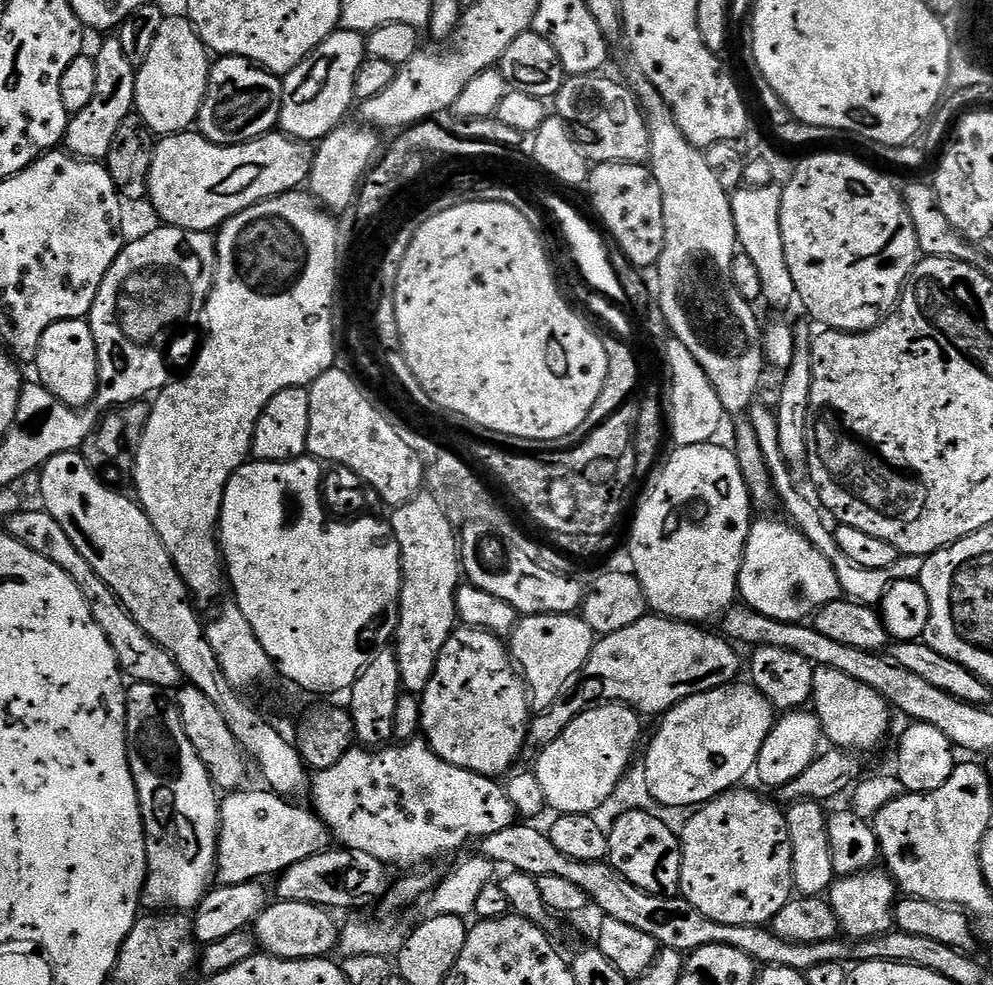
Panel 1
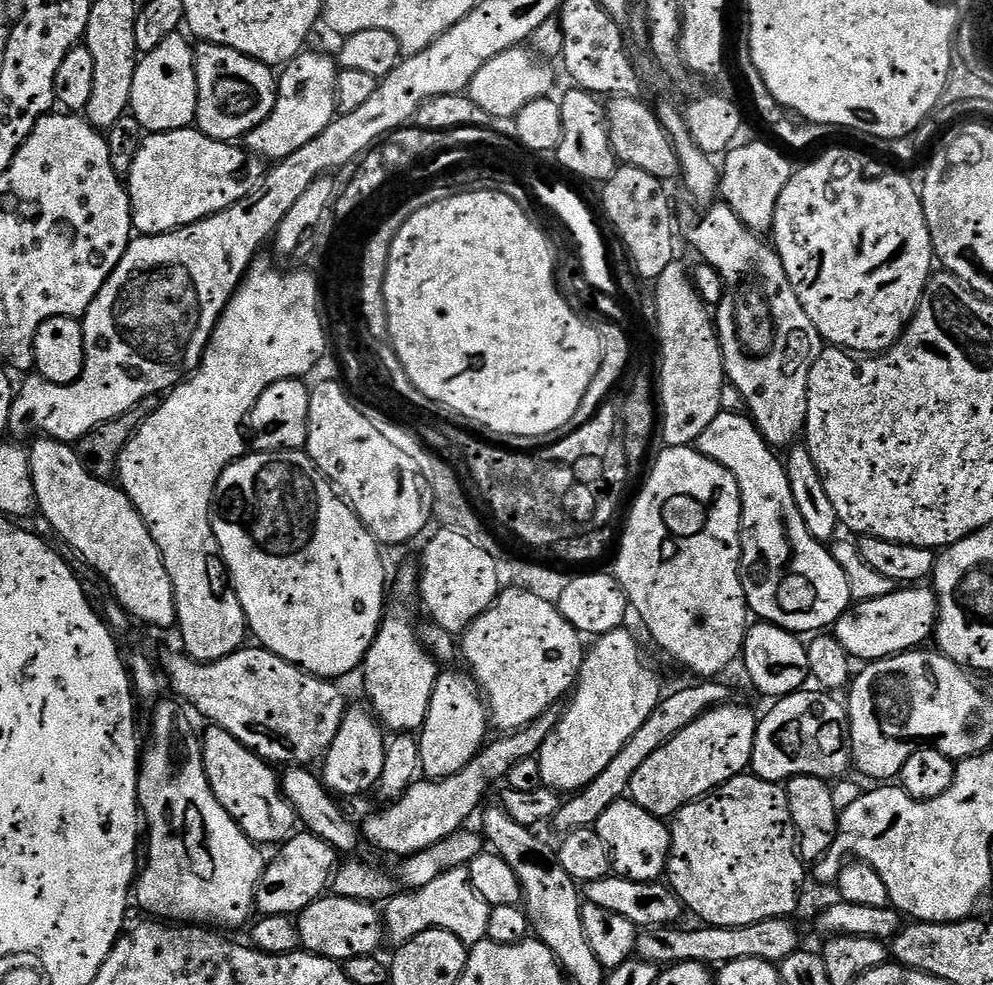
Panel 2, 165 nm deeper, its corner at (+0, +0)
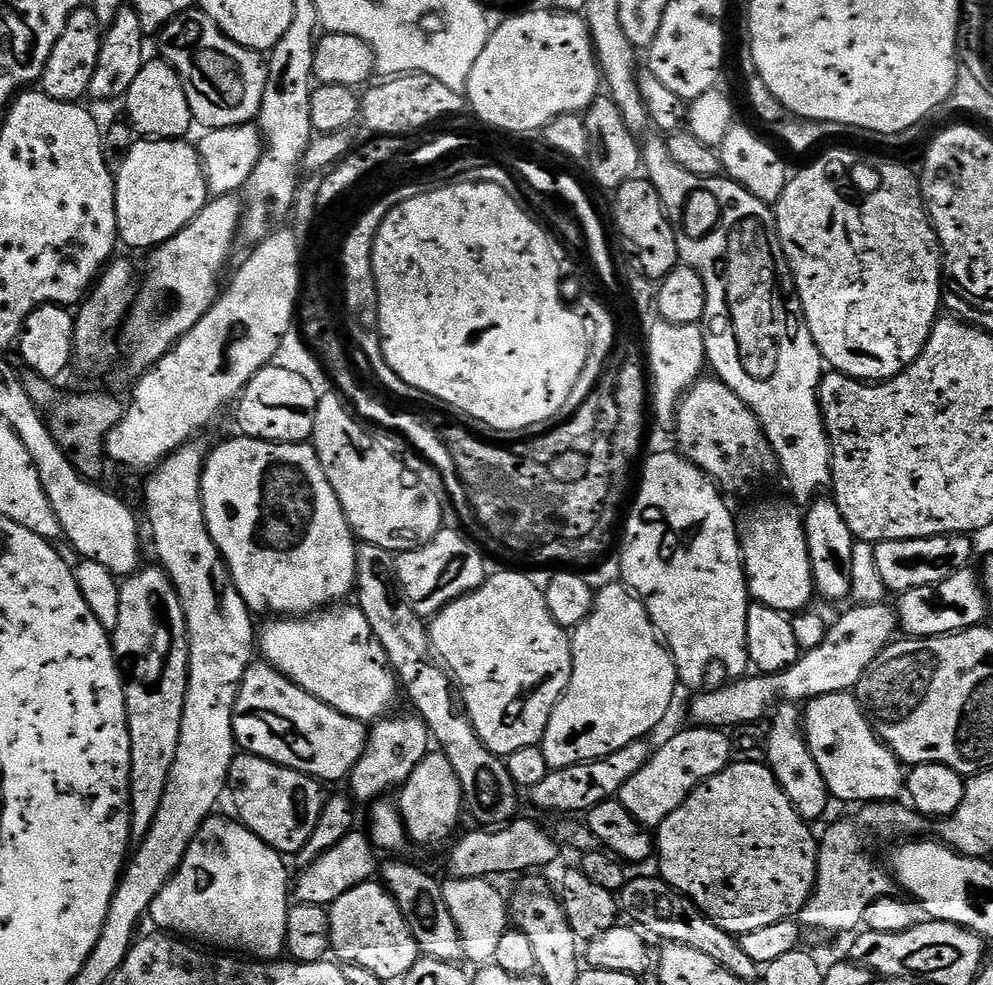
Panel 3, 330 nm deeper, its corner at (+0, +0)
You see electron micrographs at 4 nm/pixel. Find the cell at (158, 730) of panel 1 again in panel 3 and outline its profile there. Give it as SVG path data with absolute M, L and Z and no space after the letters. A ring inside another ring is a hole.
M220 814L205 820L190 842L182 866L148 908L148 916L165 933L205 940L217 944L217 949L247 954L260 962L276 962L285 955L288 942L290 880L288 884L285 857L232 820L223 820Z

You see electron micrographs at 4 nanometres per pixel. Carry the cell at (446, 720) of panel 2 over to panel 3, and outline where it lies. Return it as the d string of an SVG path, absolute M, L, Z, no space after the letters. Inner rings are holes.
M429 751L428 756L414 766L414 774L410 774L408 781L399 789L398 807L413 845L440 844L457 835L460 812L465 811L464 795L458 774L454 774L454 766L450 766L443 751Z

